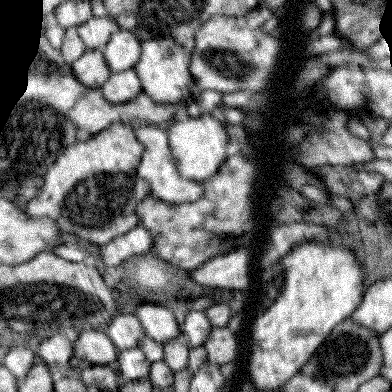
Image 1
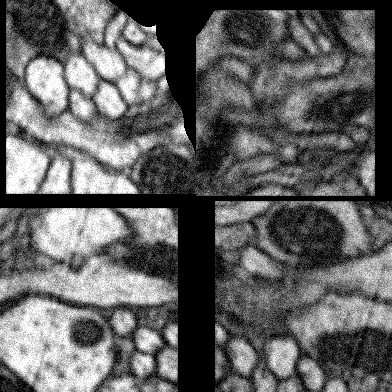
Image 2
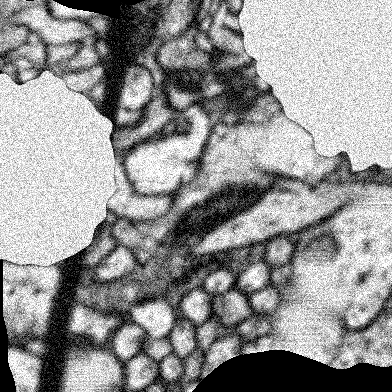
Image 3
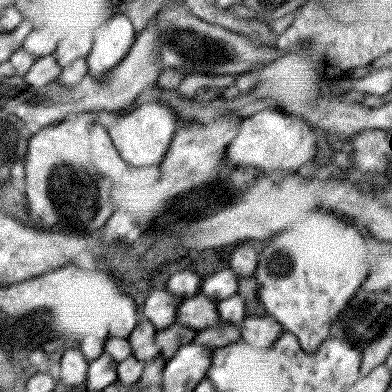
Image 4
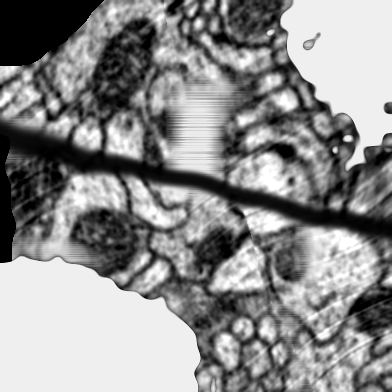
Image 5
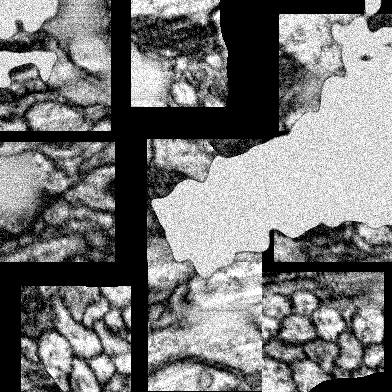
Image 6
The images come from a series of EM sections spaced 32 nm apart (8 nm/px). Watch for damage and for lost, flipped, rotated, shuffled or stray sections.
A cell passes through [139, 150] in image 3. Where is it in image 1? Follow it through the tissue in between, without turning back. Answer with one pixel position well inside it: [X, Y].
[197, 146]

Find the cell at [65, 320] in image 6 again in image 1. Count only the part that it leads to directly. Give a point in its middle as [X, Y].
[95, 35]

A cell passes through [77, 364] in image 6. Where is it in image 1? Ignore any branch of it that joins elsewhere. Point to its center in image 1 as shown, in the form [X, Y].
[92, 70]

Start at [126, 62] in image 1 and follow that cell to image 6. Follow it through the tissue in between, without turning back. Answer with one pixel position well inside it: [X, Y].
[53, 349]

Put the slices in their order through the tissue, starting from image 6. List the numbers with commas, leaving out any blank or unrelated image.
6, 4, 2, 3, 5, 1

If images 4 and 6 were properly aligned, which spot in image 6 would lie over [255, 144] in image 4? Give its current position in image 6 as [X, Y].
[257, 285]

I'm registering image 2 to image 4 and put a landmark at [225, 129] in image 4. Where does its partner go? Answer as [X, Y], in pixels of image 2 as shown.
[309, 191]

